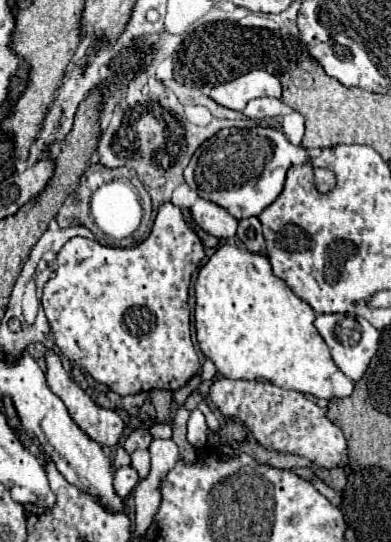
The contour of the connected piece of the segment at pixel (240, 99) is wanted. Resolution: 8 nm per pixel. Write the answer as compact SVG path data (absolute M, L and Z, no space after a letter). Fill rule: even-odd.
M251 70L231 82L219 84L209 94L217 104L233 110L243 110L249 100L259 96L281 98L281 82L265 70Z

